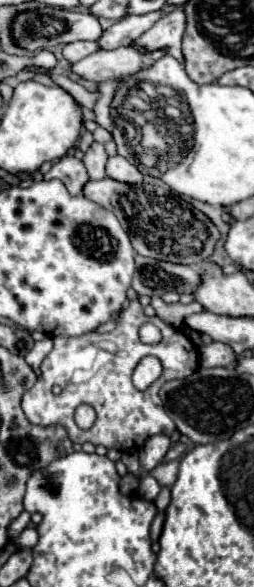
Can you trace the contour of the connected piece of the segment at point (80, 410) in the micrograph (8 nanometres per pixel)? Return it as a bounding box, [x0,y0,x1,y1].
[74,404,96,429]

